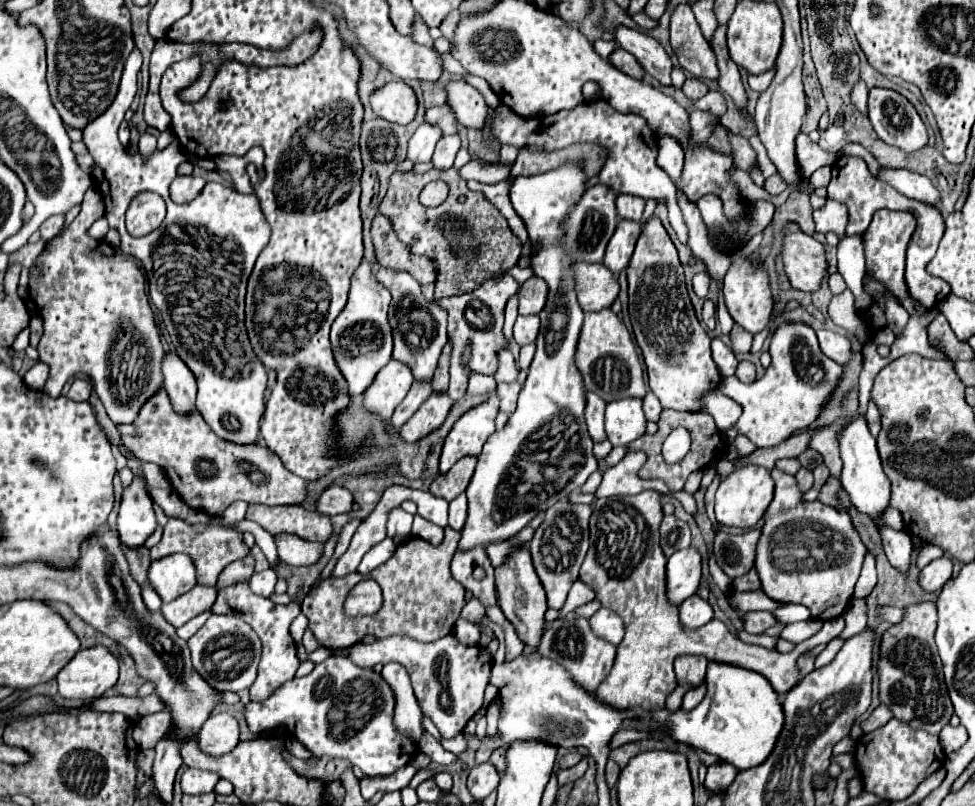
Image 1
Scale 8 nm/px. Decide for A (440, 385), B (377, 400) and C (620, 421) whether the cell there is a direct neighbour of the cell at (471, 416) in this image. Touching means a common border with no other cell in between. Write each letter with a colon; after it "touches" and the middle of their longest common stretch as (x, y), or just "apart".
A: apart
B: apart
C: apart

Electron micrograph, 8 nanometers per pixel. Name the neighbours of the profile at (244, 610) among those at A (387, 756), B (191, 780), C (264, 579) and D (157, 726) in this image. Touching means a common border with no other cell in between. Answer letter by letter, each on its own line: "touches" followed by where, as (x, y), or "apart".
A: touches (273, 692)
B: apart
C: touches (255, 593)
D: apart

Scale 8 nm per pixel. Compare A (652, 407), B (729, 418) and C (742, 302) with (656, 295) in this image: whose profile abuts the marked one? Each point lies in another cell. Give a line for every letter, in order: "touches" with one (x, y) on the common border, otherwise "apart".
A: touches (657, 398)
B: touches (702, 395)
C: apart

